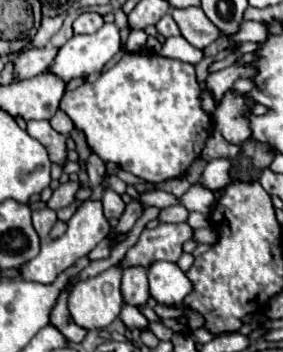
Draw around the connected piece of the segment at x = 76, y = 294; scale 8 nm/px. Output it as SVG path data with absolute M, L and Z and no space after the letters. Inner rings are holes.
M110 267L108 271L78 281L68 295L68 309L76 325L84 329L104 329L108 327L122 309L120 293L120 267Z

